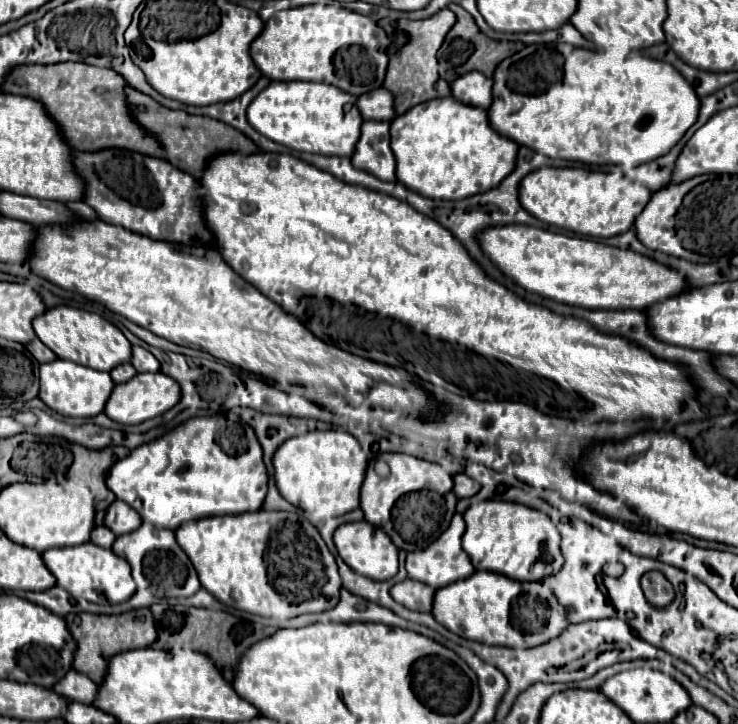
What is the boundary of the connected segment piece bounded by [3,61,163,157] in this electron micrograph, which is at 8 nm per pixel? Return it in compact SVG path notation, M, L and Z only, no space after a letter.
M55 63L55 65L21 65L11 71L3 91L11 95L31 97L45 105L49 115L61 125L69 145L77 151L97 149L129 149L149 157L161 157L161 143L133 119L127 99L127 81L113 69L101 69L87 63Z

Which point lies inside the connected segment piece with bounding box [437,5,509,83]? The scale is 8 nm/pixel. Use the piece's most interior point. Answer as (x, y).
(465, 48)

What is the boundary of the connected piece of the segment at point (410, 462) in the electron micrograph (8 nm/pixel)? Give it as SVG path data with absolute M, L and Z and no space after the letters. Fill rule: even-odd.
M383 453L381 459L389 465L391 473L389 477L379 477L373 469L375 461L369 463L369 469L365 473L365 481L363 481L363 487L361 487L361 509L365 513L365 519L371 523L371 525L377 525L377 527L385 527L389 525L389 519L391 519L391 507L393 503L405 495L405 493L411 493L411 491L421 491L421 489L429 489L429 491L437 491L437 493L449 493L453 489L453 479L451 475L437 463L431 463L431 461L425 461L425 459L417 459L417 457L411 457L411 455L403 455L403 453Z

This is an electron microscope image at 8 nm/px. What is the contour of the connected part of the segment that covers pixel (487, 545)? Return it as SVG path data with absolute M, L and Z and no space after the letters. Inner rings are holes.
M481 501L471 505L463 517L467 523L463 549L471 557L475 569L503 573L517 581L539 581L561 569L561 537L545 513L511 501Z

